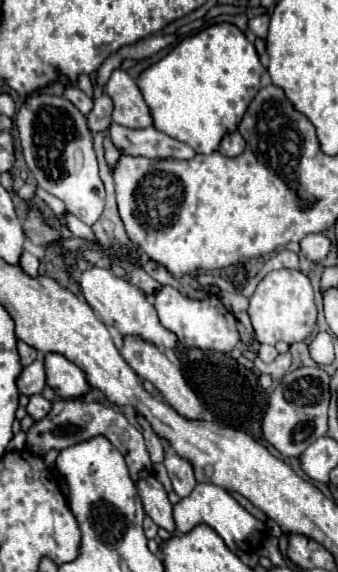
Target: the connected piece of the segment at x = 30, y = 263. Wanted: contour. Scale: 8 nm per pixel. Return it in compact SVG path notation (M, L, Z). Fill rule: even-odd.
M30 244L30 250L24 250L23 246L22 258L20 258L20 266L22 266L22 270L24 270L28 276L38 276L40 258L36 256L36 252L32 252L32 244Z

